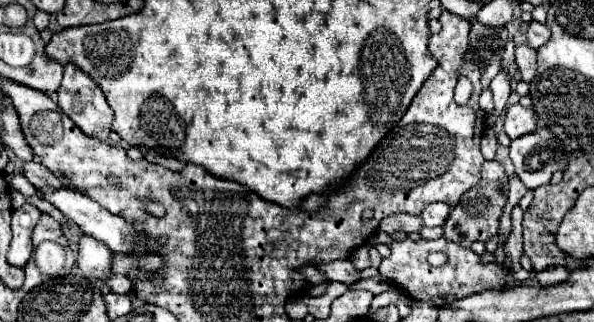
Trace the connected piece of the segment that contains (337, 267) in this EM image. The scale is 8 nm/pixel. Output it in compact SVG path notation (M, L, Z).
M336 259L336 261L330 261L330 263L318 263L316 267L320 269L320 273L328 281L342 281L346 285L358 281L358 271L354 269L350 259Z

